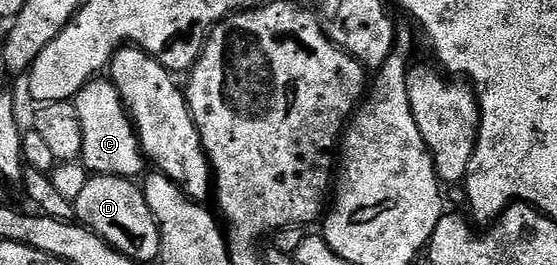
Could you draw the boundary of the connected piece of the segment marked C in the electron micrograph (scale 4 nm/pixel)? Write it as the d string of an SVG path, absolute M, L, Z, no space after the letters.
M110 79L102 80L89 81L72 99L76 113L80 115L80 125L84 131L84 147L80 160L94 175L127 179L141 178L147 172L148 161L143 154L138 133L127 109L122 104L117 87Z

